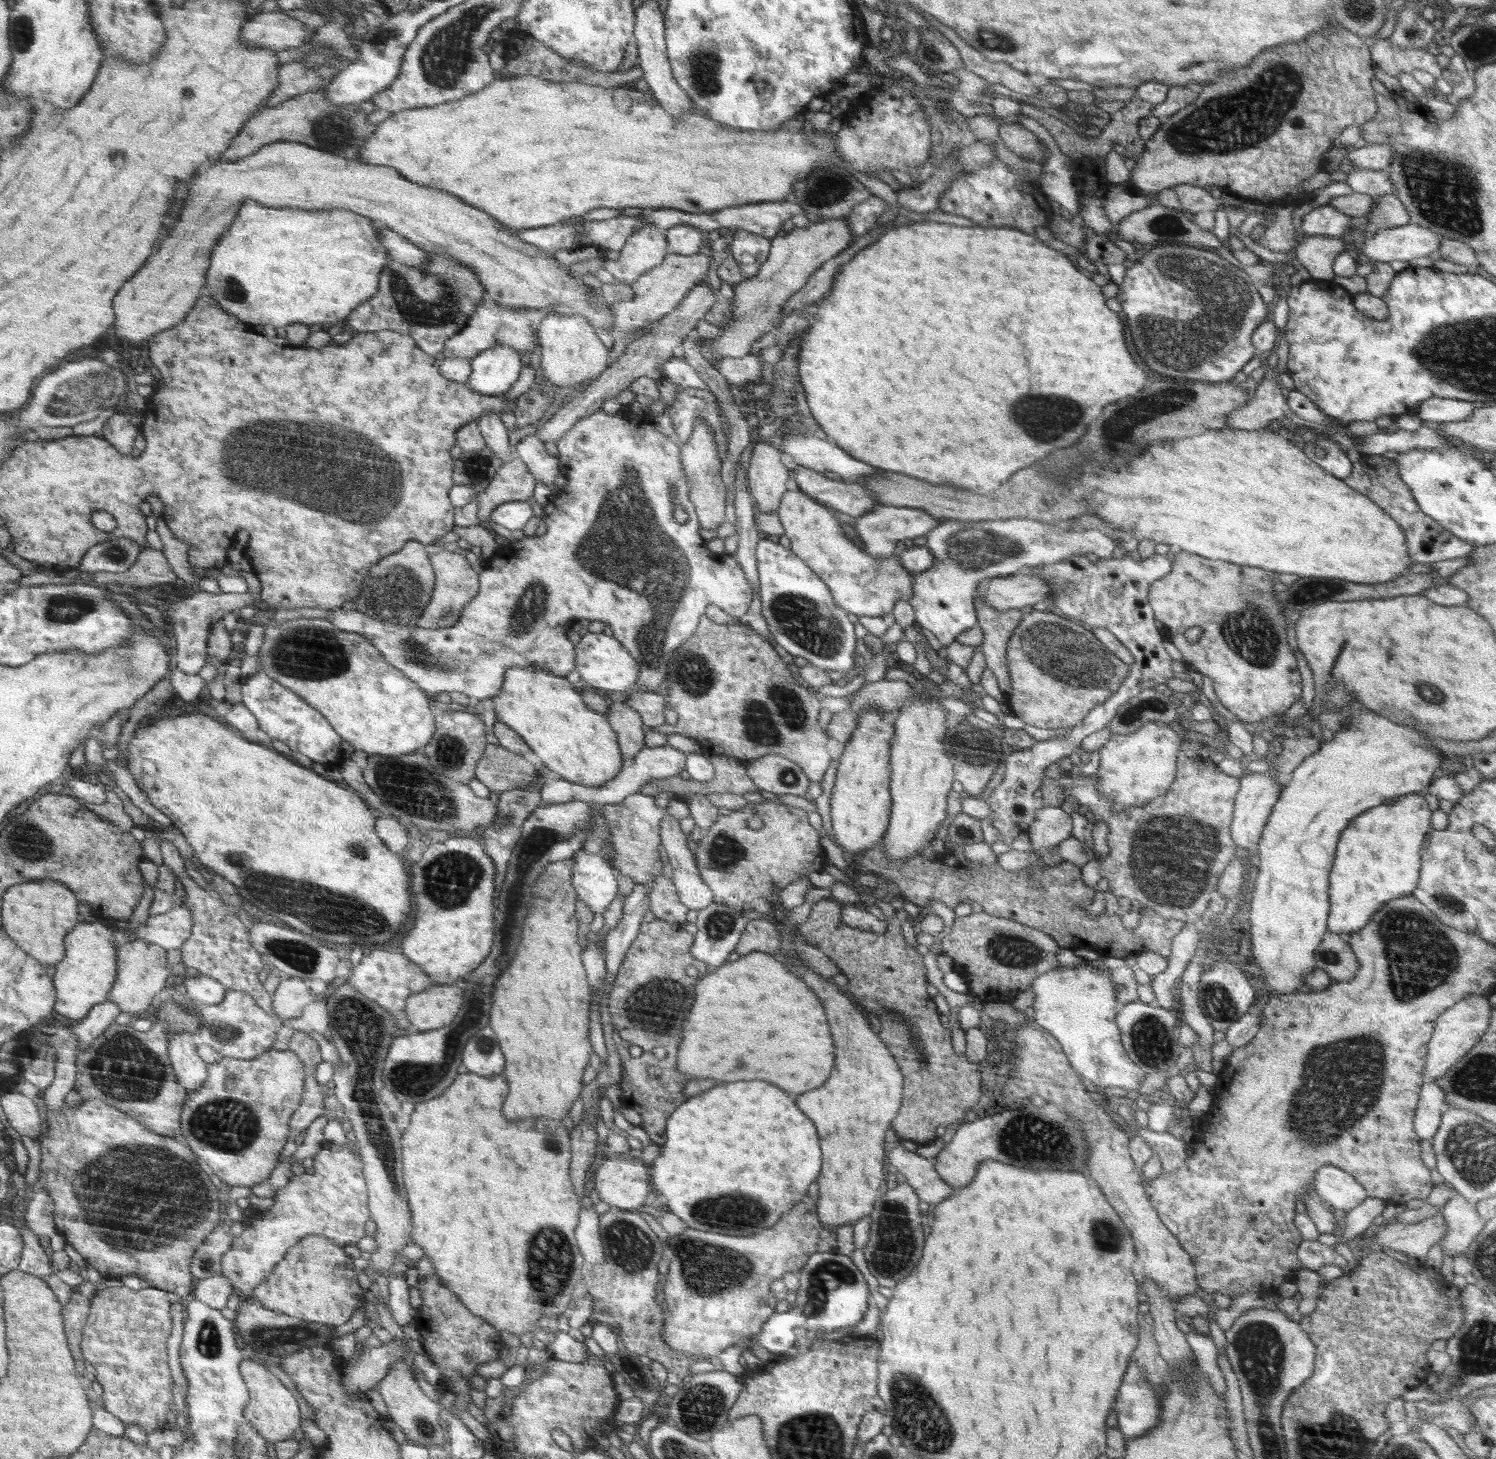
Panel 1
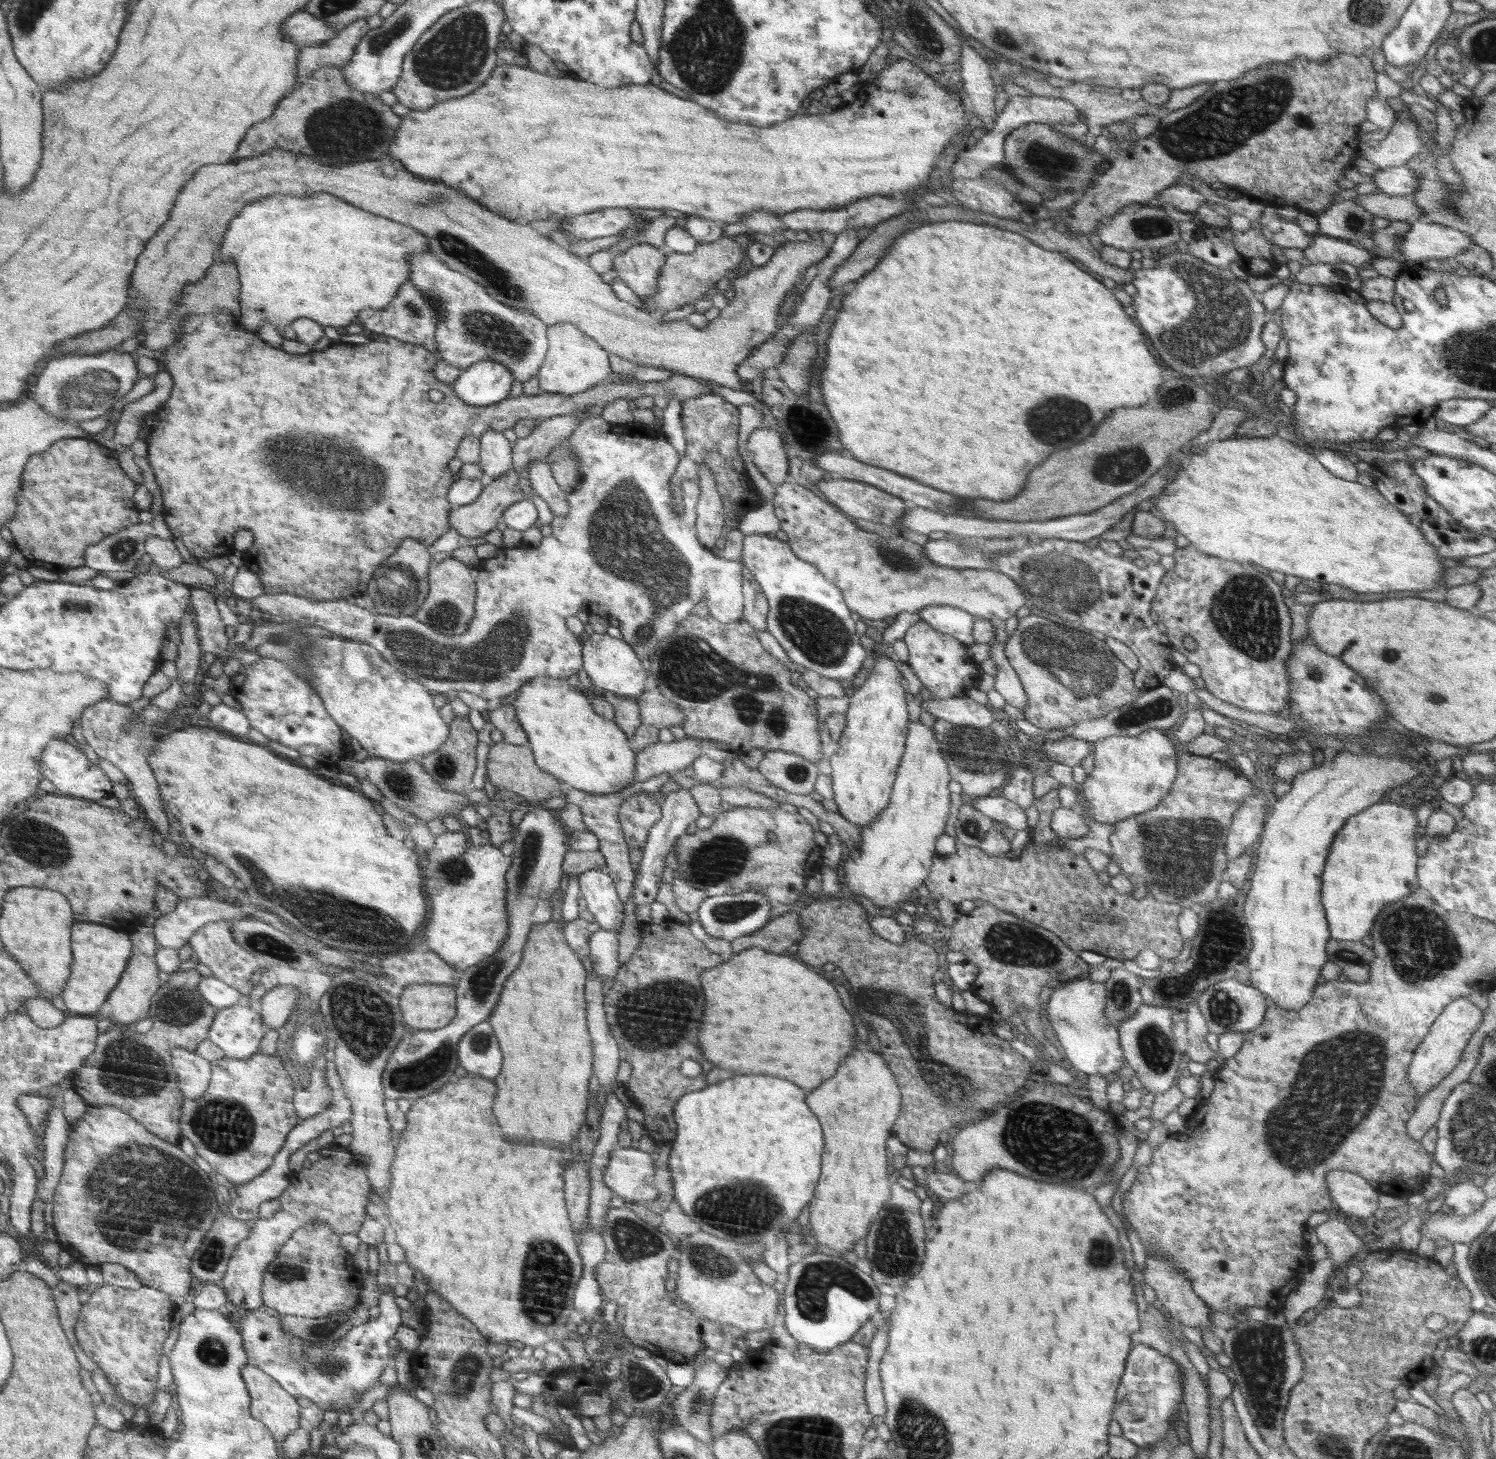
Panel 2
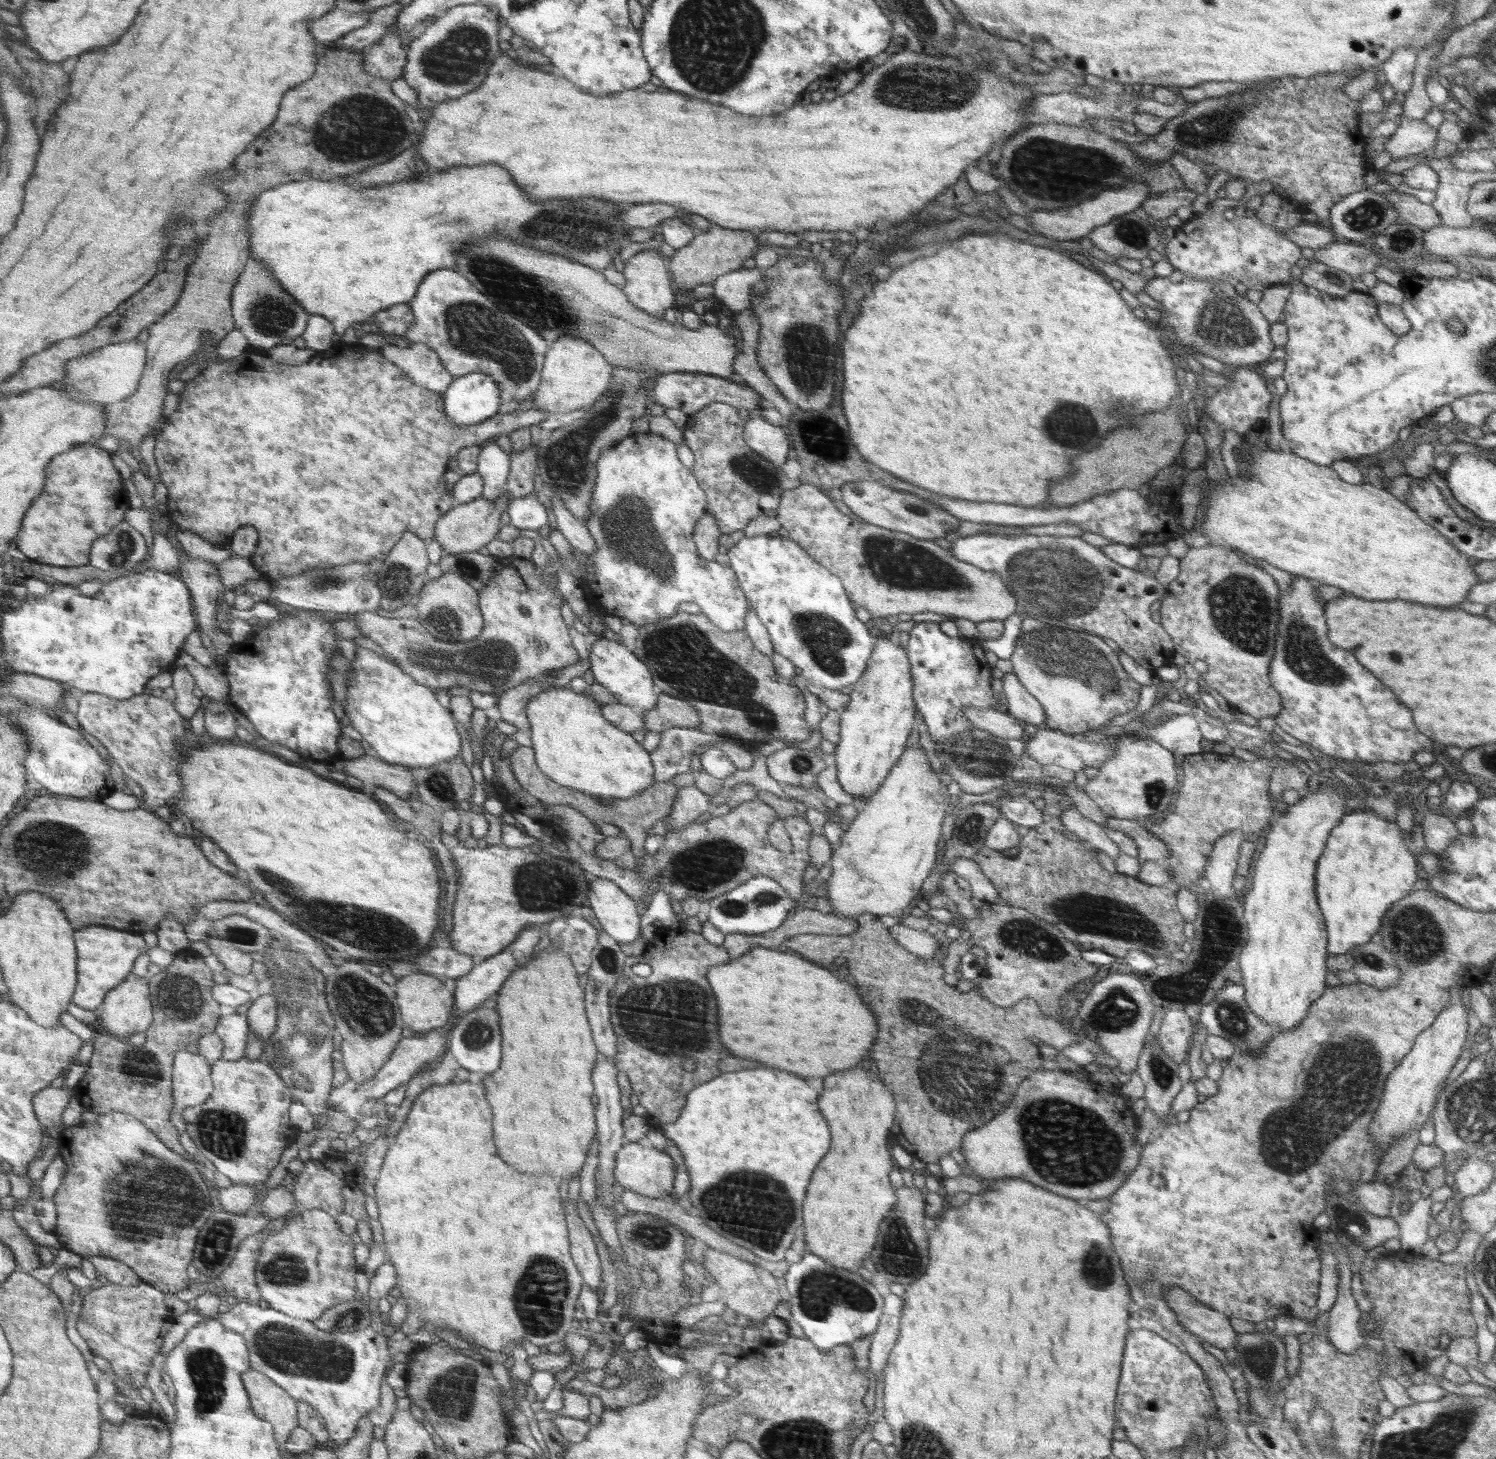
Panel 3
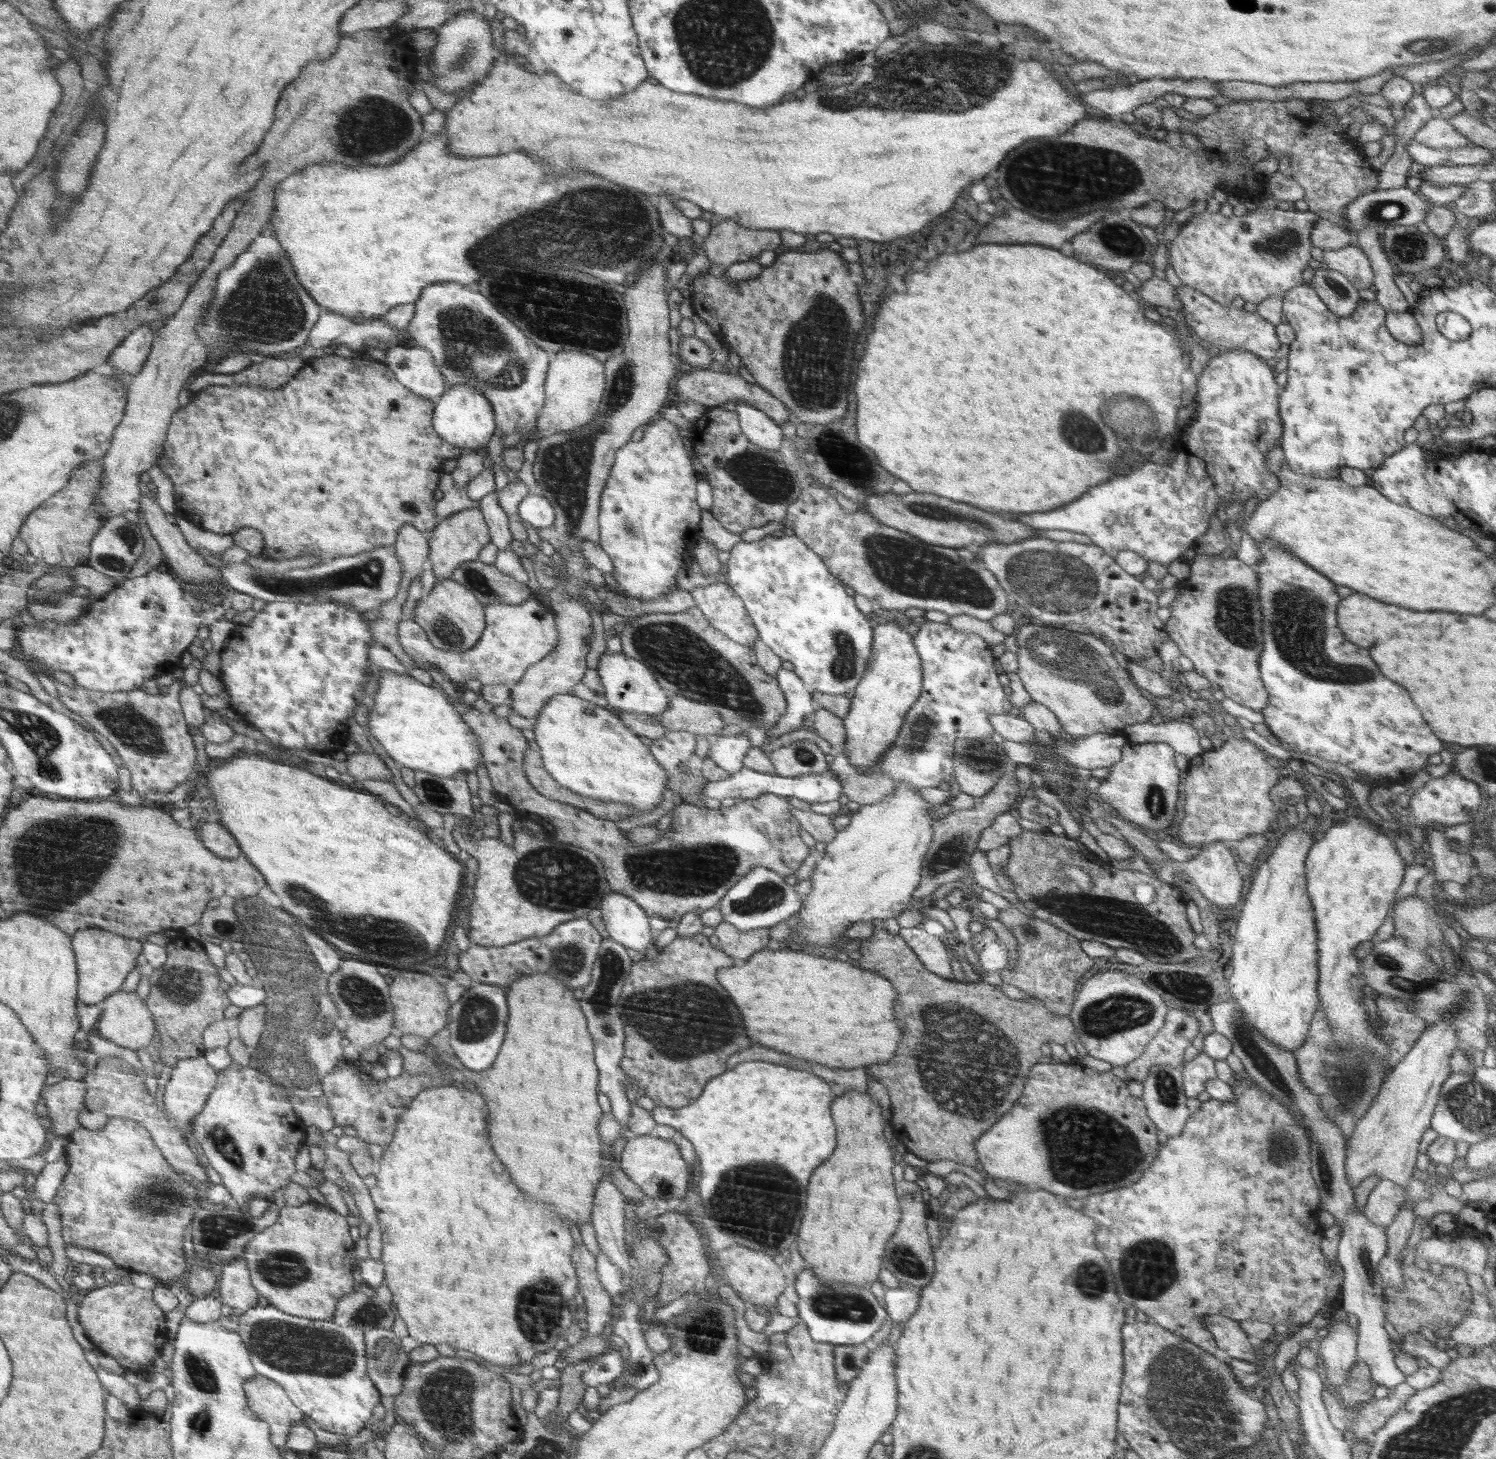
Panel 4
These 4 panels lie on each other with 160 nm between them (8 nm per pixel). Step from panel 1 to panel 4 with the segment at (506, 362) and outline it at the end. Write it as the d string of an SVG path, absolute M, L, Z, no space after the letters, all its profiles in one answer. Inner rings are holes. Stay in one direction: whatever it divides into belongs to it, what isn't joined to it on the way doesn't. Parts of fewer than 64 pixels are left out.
M468 386L447 388L447 390L437 399L435 409L435 419L432 424L436 428L436 433L447 441L448 444L456 448L480 448L486 446L490 436L494 434L495 412L491 402L478 389Z

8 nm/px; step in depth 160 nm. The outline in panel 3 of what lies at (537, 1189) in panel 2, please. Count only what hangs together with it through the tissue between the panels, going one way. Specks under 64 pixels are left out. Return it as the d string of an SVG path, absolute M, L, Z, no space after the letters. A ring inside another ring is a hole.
M478 1080L461 1081L448 1085L432 1085L421 1093L412 1103L410 1114L406 1124L401 1126L400 1132L393 1139L393 1144L384 1157L381 1168L375 1173L375 1201L379 1210L379 1224L382 1225L384 1237L384 1249L388 1259L396 1267L398 1275L397 1286L402 1292L402 1298L408 1304L408 1316L406 1317L406 1330L401 1326L404 1335L415 1334L423 1329L423 1324L429 1330L452 1330L456 1338L469 1343L472 1347L505 1352L522 1339L537 1347L563 1341L568 1335L570 1324L574 1320L574 1302L582 1288L582 1278L570 1258L568 1252L568 1230L564 1222L564 1211L560 1206L560 1192L554 1184L552 1176L526 1176L508 1166L496 1152L492 1142L492 1110L490 1104L484 1098L484 1084Z

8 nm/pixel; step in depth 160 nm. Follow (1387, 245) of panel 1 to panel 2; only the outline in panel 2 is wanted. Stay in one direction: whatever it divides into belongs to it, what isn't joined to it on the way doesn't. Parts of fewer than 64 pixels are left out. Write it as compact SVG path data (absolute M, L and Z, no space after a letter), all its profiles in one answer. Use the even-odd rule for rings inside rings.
M1424 220L1416 221L1397 246L1397 258L1408 263L1420 263L1426 259L1455 257L1473 240L1463 232Z

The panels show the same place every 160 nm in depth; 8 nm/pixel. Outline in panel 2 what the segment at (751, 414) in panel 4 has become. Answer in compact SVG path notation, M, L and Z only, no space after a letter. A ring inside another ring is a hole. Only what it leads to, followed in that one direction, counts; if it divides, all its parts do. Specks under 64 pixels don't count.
M765 424L754 430L748 438L748 452L756 468L774 486L786 482L790 464L786 458L786 447L780 432Z

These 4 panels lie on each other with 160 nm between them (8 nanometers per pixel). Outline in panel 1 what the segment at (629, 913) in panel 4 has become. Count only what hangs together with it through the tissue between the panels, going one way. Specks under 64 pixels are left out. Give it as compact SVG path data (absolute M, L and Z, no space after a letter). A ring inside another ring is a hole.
M577 851L572 857L575 866L574 887L580 900L594 914L604 914L618 895L616 871L606 858L587 851Z

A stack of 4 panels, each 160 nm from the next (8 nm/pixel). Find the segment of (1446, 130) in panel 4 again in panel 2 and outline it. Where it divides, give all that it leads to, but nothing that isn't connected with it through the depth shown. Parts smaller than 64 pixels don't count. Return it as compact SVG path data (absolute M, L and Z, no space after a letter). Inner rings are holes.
M1396 112L1396 121L1390 130L1380 135L1380 144L1370 147L1366 138L1359 143L1359 154L1380 169L1405 165L1412 156L1424 150L1417 132L1418 123L1407 112Z

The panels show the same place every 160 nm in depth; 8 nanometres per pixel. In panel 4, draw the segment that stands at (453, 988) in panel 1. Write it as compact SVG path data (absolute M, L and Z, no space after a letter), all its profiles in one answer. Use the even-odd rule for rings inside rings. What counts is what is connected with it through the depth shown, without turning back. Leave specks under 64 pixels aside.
M404 970L394 978L391 985L392 1004L395 1007L395 1023L393 1026L401 1030L404 1035L416 1034L430 1039L438 1030L446 1026L449 1018L450 1002L444 994L444 988L434 982L434 978L419 971Z

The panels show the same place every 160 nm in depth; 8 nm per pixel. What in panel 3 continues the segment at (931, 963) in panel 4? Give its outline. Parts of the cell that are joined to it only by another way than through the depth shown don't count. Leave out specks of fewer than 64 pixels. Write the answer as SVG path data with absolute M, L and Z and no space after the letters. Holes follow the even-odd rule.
M901 923L892 926L889 931L905 949L908 949L908 952L916 953L924 960L938 954L939 936L932 936L922 930L906 927Z

